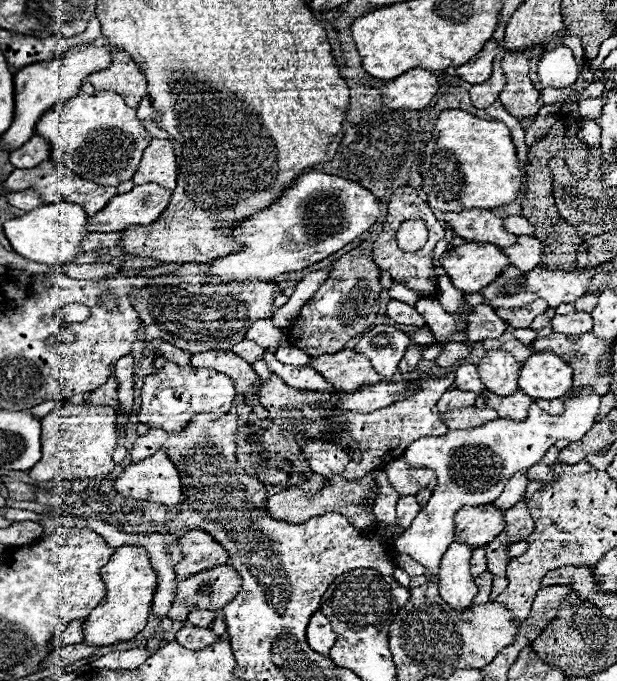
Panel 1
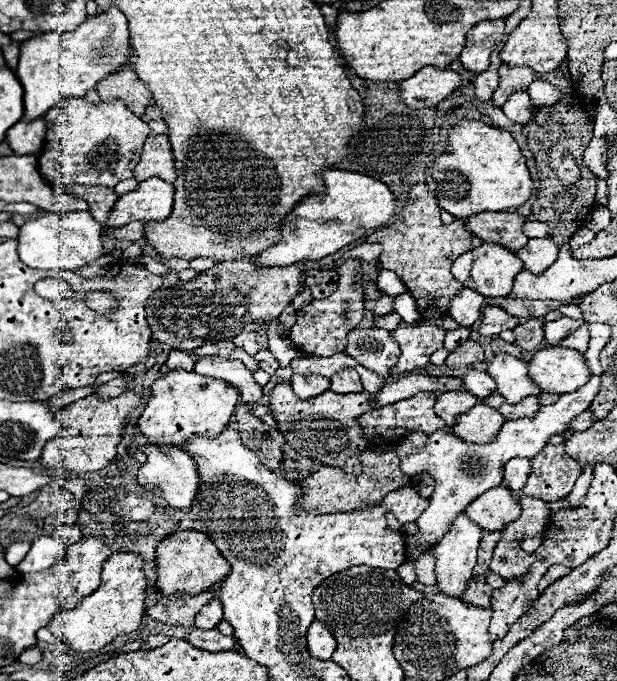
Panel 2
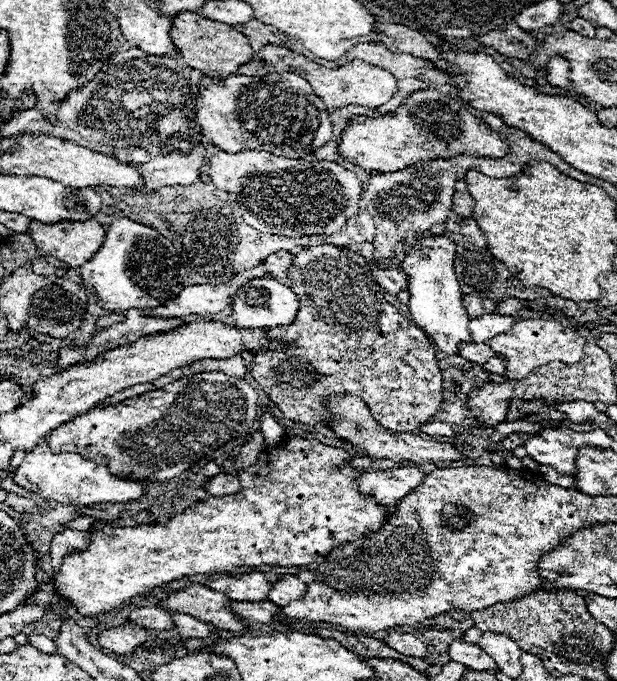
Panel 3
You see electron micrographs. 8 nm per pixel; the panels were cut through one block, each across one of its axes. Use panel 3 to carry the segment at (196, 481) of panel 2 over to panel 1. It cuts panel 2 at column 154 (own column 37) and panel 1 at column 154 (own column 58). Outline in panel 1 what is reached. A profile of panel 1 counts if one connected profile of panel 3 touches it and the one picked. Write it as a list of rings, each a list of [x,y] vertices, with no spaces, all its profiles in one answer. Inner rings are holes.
[[[164,452],[130,464],[114,482],[114,490],[126,498],[176,506],[182,502],[182,486],[176,466]]]

